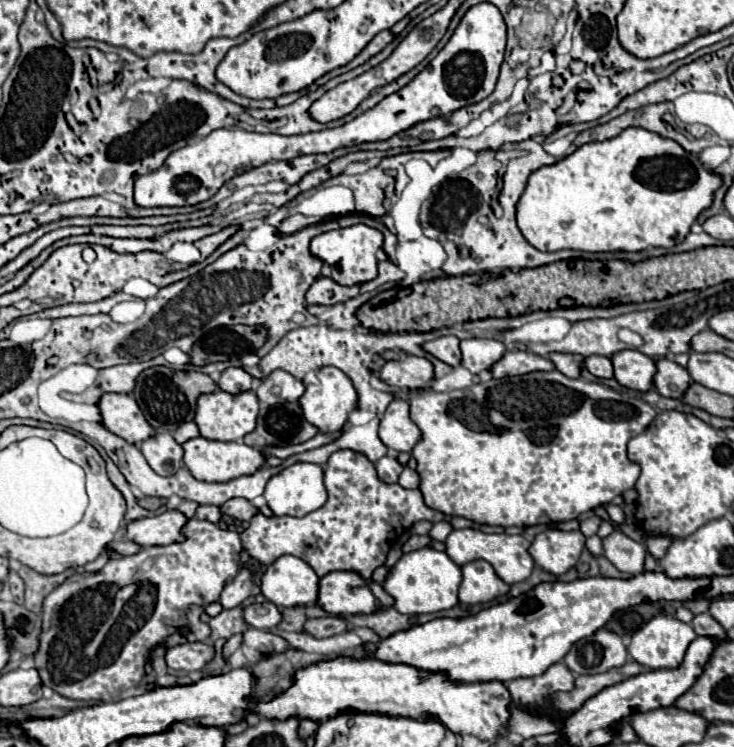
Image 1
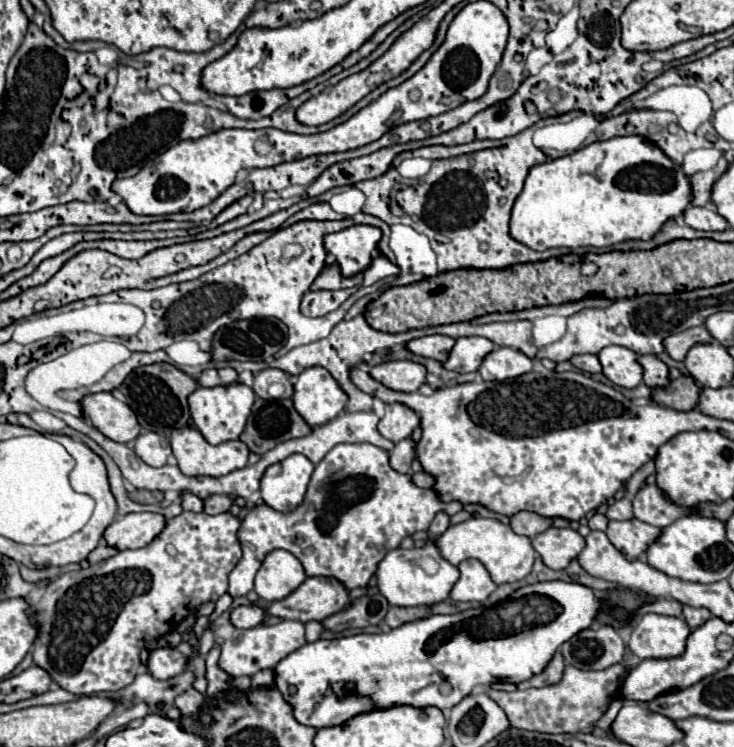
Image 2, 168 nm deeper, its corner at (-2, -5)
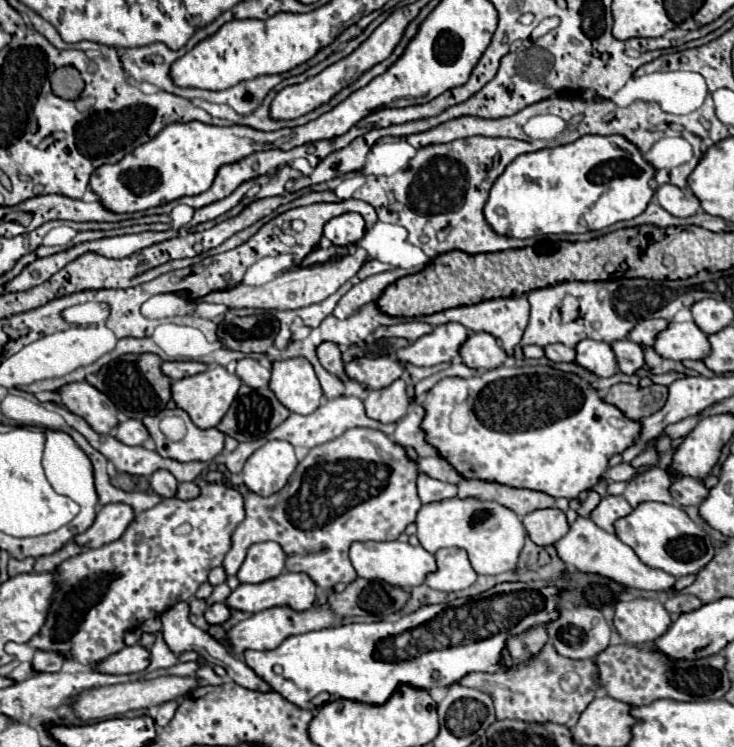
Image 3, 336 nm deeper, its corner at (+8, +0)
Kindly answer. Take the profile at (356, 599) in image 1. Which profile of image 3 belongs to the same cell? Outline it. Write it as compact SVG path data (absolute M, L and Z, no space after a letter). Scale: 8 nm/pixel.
M281 573L275 579L249 585L241 583L227 597L227 605L237 611L259 613L271 607L291 607L293 611L307 611L315 605L317 585L305 573Z

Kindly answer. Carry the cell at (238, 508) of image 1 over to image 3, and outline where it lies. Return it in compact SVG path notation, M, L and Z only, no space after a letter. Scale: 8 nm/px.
M179 483L177 487L177 497L179 499L195 499L199 495L199 487L195 483Z

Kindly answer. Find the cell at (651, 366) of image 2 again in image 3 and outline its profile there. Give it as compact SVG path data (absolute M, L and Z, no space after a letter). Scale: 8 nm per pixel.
M625 339L625 341L615 341L611 347L613 347L613 353L617 357L619 369L625 375L635 375L639 369L645 367L645 355L643 355L641 345Z

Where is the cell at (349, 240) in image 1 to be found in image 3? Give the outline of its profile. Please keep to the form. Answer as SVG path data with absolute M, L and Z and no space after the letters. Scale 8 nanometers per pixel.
M345 213L331 219L325 225L325 237L333 245L349 247L349 245L355 245L363 237L363 227L365 227L365 221L359 213Z

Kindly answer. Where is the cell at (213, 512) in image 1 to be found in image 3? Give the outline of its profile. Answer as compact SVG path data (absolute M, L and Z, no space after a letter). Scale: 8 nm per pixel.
M155 471L151 475L151 487L157 495L171 499L177 495L177 479L169 471Z

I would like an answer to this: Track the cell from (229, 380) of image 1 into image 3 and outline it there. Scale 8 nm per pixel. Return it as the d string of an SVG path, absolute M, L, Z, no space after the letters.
M167 361L167 363L163 363L161 369L167 377L177 381L177 379L185 379L185 377L191 377L191 375L205 371L207 365L199 363L199 361L171 361L171 363Z

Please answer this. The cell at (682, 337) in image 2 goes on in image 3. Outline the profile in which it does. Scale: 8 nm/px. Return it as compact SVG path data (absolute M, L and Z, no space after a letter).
M647 319L647 321L641 321L631 333L629 333L629 339L639 343L639 345L653 345L653 339L665 331L665 327L669 327L669 323L665 319Z

